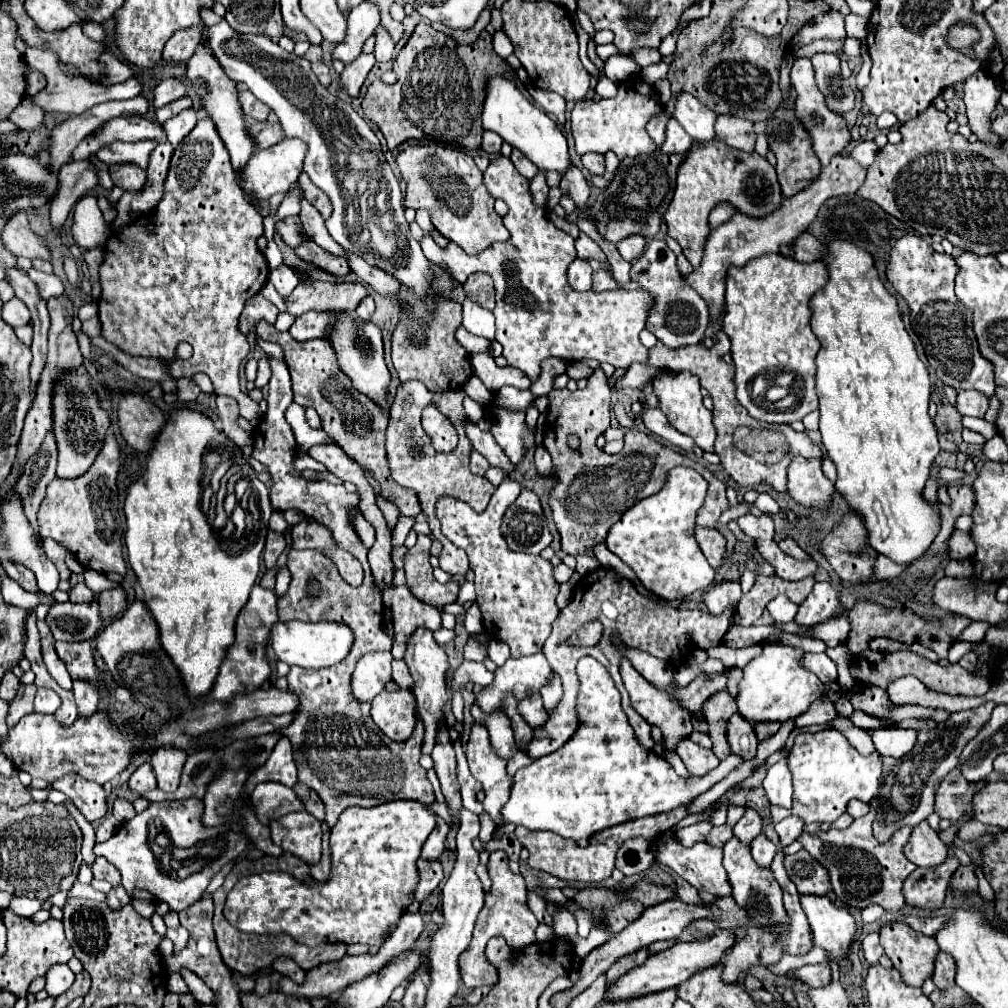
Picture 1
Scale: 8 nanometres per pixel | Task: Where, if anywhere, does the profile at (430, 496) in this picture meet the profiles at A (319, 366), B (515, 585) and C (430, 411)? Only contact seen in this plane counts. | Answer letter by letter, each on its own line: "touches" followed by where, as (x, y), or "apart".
A: touches (390, 469)
B: touches (470, 508)
C: touches (421, 424)

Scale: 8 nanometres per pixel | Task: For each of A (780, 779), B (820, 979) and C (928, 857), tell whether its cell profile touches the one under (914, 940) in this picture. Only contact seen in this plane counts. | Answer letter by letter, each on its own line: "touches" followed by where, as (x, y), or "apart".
A: apart
B: apart
C: apart

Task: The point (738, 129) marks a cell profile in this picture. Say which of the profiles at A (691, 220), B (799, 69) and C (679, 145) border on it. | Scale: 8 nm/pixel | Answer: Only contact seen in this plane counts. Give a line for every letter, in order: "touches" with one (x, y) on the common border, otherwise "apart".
A: touches (734, 147)
B: apart
C: apart

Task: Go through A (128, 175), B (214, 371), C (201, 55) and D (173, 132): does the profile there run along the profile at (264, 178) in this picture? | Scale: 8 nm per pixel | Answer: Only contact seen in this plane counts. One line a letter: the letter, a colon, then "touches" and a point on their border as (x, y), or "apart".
A: apart
B: touches (242, 189)
C: touches (246, 163)
D: apart

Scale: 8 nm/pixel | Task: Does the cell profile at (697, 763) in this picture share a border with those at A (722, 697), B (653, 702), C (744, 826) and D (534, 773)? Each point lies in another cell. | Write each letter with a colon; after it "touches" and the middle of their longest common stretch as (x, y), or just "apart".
A: touches (715, 754)
B: touches (678, 741)
C: apart
D: touches (707, 772)

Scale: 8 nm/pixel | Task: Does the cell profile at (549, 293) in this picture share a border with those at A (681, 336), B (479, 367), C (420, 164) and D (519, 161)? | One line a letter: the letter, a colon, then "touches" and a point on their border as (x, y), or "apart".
A: touches (654, 305)
B: touches (521, 370)
C: touches (489, 246)
D: touches (518, 170)

